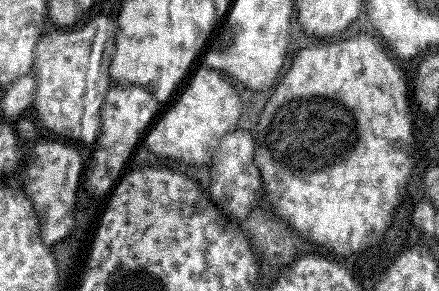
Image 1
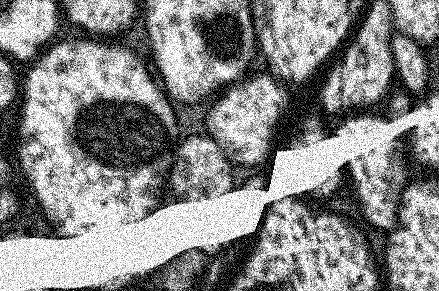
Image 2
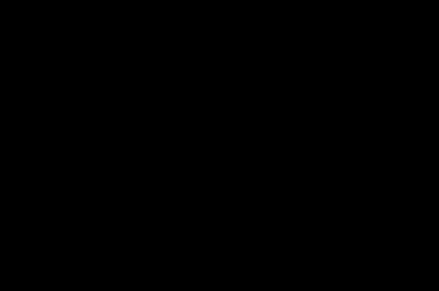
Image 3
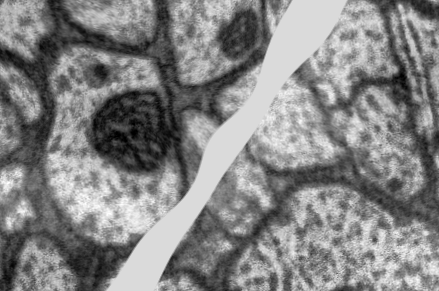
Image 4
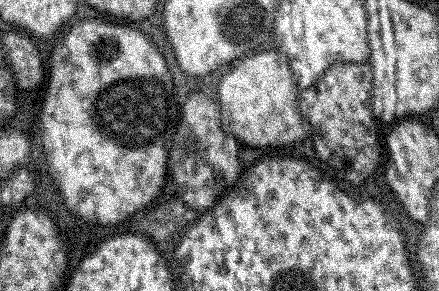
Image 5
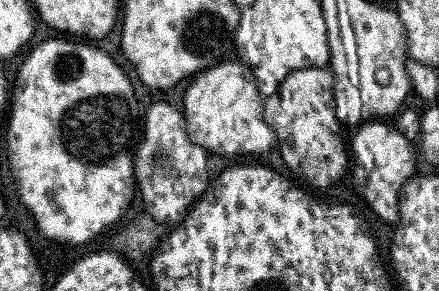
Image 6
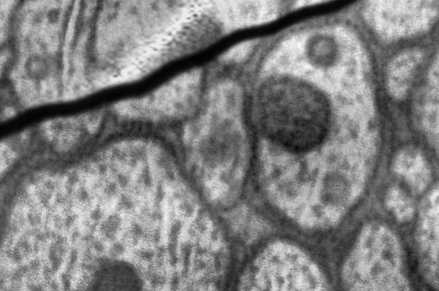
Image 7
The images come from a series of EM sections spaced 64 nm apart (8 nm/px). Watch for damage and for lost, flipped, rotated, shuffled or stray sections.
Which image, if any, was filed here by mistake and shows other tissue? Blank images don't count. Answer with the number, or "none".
none

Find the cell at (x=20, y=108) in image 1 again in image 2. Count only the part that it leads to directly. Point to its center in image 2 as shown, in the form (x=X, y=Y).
(x=411, y=63)

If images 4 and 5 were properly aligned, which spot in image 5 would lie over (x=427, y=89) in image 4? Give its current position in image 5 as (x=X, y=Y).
(x=394, y=73)

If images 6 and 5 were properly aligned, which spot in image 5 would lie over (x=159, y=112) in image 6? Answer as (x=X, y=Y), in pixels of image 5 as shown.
(x=194, y=98)

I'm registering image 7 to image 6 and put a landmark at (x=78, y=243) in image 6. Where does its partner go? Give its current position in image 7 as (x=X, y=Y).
(x=307, y=232)

